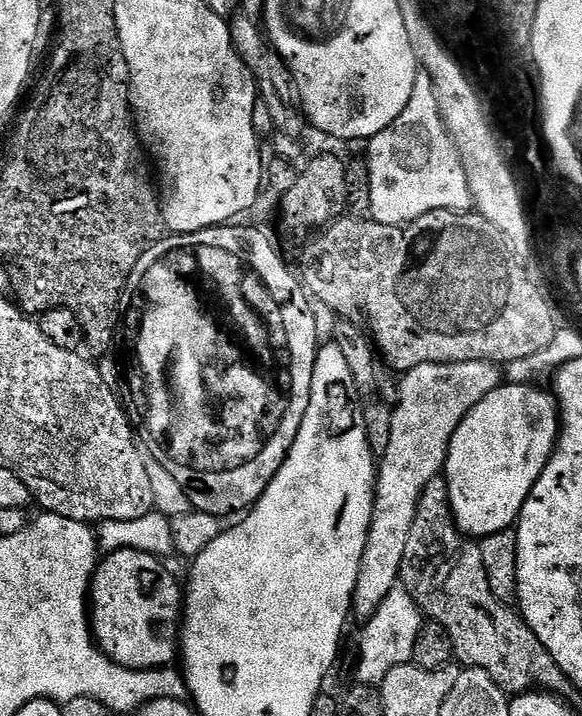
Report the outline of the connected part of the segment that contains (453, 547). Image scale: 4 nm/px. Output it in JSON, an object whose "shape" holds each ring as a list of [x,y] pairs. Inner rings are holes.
{"shape":[[[447,479],[431,480],[422,494],[402,572],[425,617],[439,622],[450,634],[452,651],[461,665],[486,670],[505,689],[517,688],[520,694],[529,691],[532,671],[545,655],[544,647],[519,611],[490,590],[479,543],[456,527]]]}

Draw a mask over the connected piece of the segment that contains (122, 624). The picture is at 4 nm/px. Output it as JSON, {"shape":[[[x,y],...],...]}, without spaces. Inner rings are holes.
{"shape":[[[123,548],[107,553],[94,577],[94,604],[100,607],[99,639],[108,655],[125,668],[155,670],[171,665],[175,656],[177,659],[186,596],[181,581],[179,584],[164,564],[161,557]]]}

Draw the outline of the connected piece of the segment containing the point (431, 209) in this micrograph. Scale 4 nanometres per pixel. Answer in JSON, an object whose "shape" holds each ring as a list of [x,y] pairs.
{"shape":[[[426,74],[417,75],[414,94],[410,94],[410,102],[406,110],[402,110],[400,119],[366,144],[368,188],[372,191],[371,215],[378,223],[408,226],[423,216],[464,214],[473,207],[464,163],[455,141],[447,133],[432,80]]]}

